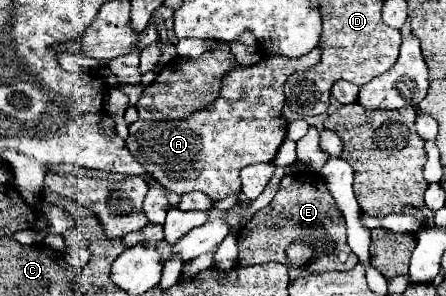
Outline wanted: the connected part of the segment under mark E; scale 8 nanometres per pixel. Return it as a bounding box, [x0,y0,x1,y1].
[237,172,359,280]

